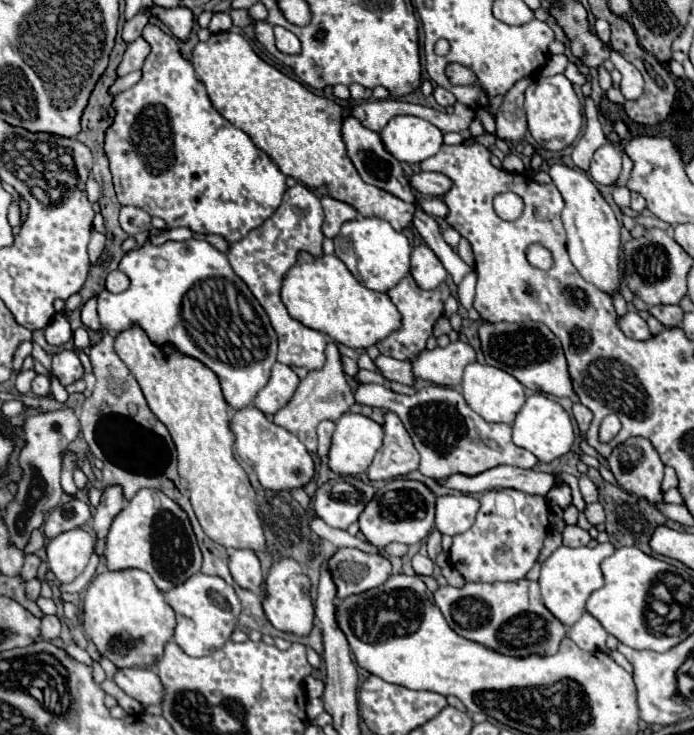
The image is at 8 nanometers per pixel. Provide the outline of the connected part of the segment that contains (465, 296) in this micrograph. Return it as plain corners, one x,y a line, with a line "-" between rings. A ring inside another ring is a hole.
471,272
471,274
467,274
467,276
463,278
463,282
459,284
459,304
461,304
463,308
467,308
467,310
469,310
471,304
473,304
475,282
477,282
477,274

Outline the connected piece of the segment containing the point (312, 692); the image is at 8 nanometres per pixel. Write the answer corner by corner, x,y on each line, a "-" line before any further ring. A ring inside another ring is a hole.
309,676
309,678
305,680
305,690
307,690
307,696
309,696
309,698
319,698
319,696
323,694
323,688
325,688
323,680
317,680
317,678
313,678
313,676

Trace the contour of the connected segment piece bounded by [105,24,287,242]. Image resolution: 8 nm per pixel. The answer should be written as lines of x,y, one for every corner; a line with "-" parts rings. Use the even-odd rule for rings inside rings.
147,24
147,28
143,30
143,38
151,44
151,54
147,56
145,60
145,66
143,66
143,78
129,90
121,92
115,96
115,108
117,108
117,116
115,116
115,124
107,130
107,144
105,144
105,152
109,156
109,162
111,162
111,174
113,174
113,184
115,184
115,192
117,192
117,198
123,206
135,206
135,208
141,208
145,210
149,216
159,216
167,222
169,228
189,228
193,230
195,234
219,234
223,236
227,242
237,242
241,238
245,238
253,228
259,228
281,204
281,198
285,194
285,176
279,172
277,164
263,152
259,150
251,138
235,128
233,124
229,124
213,106
211,106
211,100
205,92
205,86
197,80
197,74
191,66
191,62
187,62
181,52
179,52
179,46
177,42
167,36
163,30
159,30
157,26
151,26

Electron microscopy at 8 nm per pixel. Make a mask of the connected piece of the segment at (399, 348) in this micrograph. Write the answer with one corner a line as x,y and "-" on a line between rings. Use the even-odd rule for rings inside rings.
407,276
395,288
391,288
387,292
387,296
391,298
391,302
397,306
397,310
401,314
401,328
395,330
393,334
389,334
385,340
377,342
375,346
379,348
381,354
391,356
395,360
413,360
425,348
427,338
433,334
433,324
443,314
443,302
449,298
449,288
447,288
447,284
441,284
435,290
421,290
415,284
415,280
411,276

